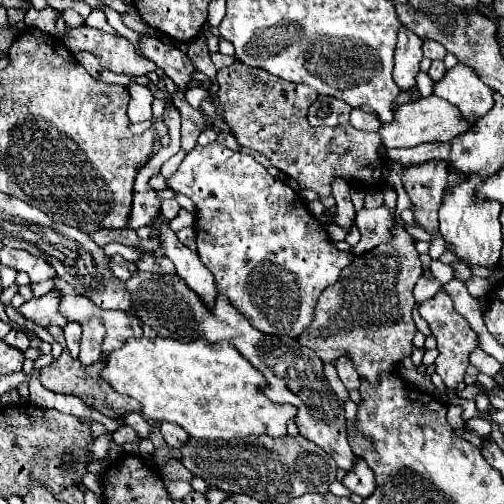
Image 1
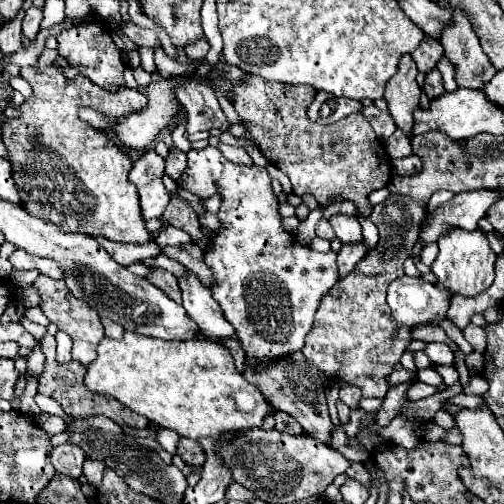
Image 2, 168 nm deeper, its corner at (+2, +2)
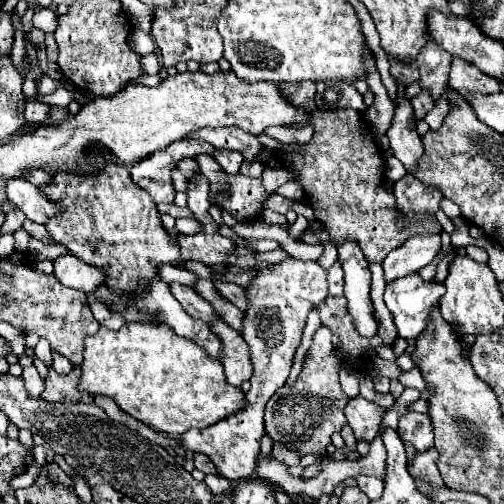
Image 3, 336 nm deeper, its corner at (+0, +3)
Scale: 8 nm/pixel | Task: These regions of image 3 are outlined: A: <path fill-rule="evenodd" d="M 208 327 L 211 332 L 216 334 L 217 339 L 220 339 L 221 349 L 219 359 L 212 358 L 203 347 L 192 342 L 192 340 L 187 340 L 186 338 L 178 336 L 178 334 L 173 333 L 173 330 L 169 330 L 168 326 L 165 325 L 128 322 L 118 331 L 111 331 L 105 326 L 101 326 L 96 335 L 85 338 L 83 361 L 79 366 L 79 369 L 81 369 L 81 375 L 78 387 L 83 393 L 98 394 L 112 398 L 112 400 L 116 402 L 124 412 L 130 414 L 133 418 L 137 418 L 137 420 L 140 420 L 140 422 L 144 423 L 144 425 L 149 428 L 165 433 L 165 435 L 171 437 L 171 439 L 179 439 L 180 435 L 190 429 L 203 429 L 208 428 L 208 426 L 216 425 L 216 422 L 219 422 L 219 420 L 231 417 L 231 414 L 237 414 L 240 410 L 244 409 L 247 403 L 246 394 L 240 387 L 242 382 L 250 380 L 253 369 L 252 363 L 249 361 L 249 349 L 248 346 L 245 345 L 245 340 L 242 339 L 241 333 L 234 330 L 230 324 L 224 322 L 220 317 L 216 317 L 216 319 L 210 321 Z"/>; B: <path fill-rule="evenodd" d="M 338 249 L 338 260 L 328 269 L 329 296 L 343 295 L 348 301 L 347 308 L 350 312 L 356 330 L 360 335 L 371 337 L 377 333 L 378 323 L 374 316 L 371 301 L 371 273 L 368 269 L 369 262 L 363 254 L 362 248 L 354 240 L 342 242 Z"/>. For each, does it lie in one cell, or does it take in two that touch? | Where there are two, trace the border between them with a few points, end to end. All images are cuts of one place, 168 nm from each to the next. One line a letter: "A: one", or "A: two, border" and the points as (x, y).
A: two, border (219, 359), (218, 361), (222, 366), (225, 378), (232, 385), (239, 387)
B: two, border (338, 259), (342, 264), (343, 270), (343, 294)

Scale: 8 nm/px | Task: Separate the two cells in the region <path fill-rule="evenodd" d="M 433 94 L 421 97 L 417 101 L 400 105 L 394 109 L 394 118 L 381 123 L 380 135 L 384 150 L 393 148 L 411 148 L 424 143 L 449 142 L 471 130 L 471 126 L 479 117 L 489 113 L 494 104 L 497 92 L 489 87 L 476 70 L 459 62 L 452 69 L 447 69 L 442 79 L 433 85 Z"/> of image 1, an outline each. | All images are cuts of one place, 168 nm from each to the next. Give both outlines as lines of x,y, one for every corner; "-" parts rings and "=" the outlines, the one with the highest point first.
461,62
447,69
433,87
433,94
457,106
461,117
471,125
491,111
497,92
480,79
473,67
=
434,94
429,97
421,97
406,105
400,105
393,111
392,121
381,123
378,131
384,150
411,148
429,142
449,142
455,140
456,136
469,132
472,126
461,117
457,106

